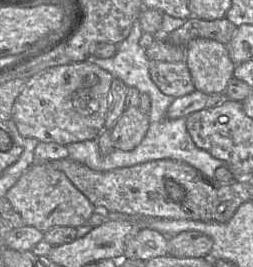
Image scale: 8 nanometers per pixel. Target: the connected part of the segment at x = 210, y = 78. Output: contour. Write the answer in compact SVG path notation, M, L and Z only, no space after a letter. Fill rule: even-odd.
M197 38L185 48L185 59L195 90L206 94L223 94L233 78L235 64L231 61L227 46L212 39Z

